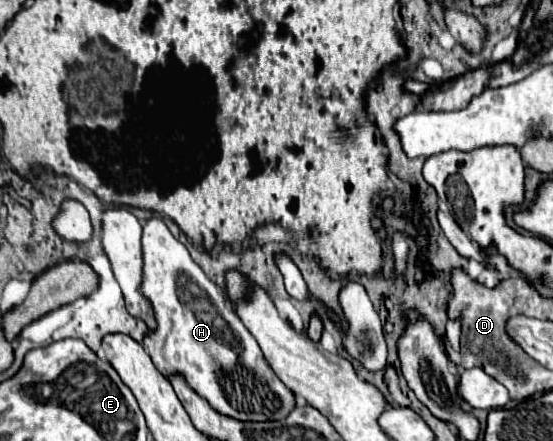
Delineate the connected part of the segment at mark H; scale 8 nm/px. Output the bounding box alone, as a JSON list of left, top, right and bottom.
[141,219,295,421]

